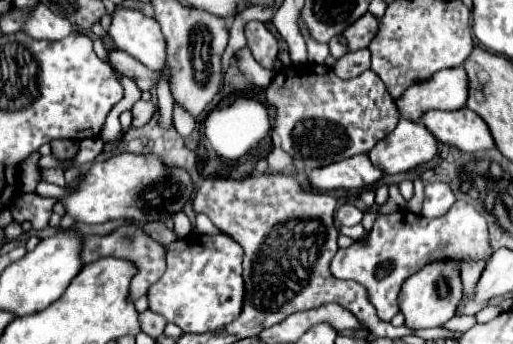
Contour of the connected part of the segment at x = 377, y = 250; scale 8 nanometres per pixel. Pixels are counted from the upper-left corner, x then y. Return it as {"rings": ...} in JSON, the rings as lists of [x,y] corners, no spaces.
{"rings":[[[456,201],[446,215],[436,219],[410,213],[408,209],[400,209],[390,215],[378,215],[366,245],[354,243],[348,249],[338,249],[332,263],[332,273],[338,279],[354,279],[362,283],[382,321],[390,321],[398,313],[396,297],[402,283],[422,267],[434,261],[468,263],[488,261],[490,257],[492,249],[488,243],[488,225],[484,215],[476,211],[476,207]]]}

